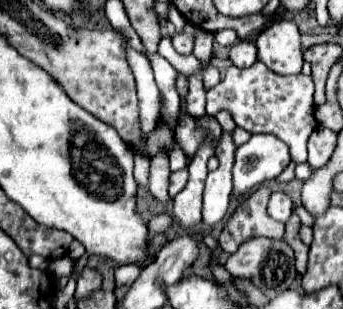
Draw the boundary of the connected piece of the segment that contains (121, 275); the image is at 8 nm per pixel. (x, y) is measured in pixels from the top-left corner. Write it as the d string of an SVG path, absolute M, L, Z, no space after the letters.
M121 265L115 269L116 288L127 285L130 286L141 273L141 267L137 265Z

